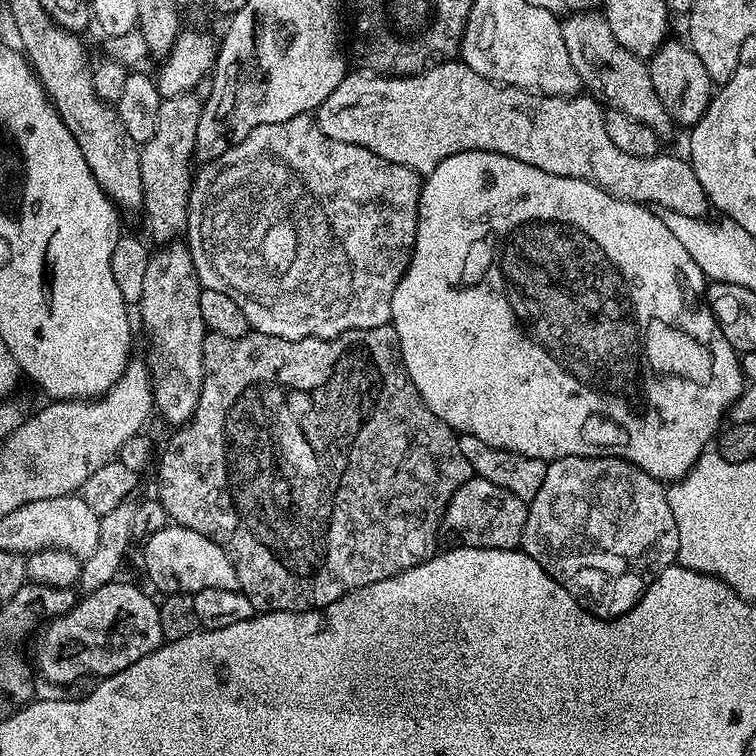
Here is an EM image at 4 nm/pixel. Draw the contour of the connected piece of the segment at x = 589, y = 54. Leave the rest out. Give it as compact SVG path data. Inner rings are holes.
M596 10L573 12L560 20L560 29L562 42L566 42L566 54L570 54L574 70L578 70L581 85L605 109L622 110L630 114L630 118L638 118L642 126L650 126L650 130L654 130L661 142L668 142L678 128L670 118L666 106L662 106L658 90L654 90L647 63L626 50L626 46L618 42L618 38L614 38L614 30L610 30L608 19Z

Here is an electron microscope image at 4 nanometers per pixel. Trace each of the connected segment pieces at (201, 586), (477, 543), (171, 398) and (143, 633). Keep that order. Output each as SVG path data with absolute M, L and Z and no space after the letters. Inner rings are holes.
M169 523L167 528L158 530L153 536L143 541L142 548L144 548L144 572L148 575L149 582L160 591L160 594L174 592L195 594L202 590L237 590L240 587L232 560L222 550L222 546L198 534L198 530L190 530L181 524Z
M473 475L472 479L462 482L454 490L454 498L444 511L444 520L440 524L443 539L452 541L462 548L497 548L498 550L519 549L524 539L528 504L522 498L486 482L482 477Z
M165 243L156 249L148 257L138 305L148 340L152 343L152 349L146 355L152 373L152 403L155 411L164 415L166 423L183 426L196 413L204 381L202 346L206 329L202 309L198 306L202 285L198 266L192 261L192 250L187 243Z
M113 582L94 592L81 595L81 600L65 616L43 625L44 633L36 644L36 660L34 659L35 671L41 677L44 675L50 683L65 686L74 682L74 678L83 675L96 675L101 678L112 676L115 672L126 670L126 666L134 666L138 658L146 658L146 654L165 643L159 603L155 599L152 601L142 589L135 588L132 584L120 583Z

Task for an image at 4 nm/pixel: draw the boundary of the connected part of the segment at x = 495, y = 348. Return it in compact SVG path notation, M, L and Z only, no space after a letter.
M459 152L442 162L438 162L436 169L428 176L423 177L420 186L416 245L412 251L412 261L408 264L406 274L401 278L400 285L394 290L390 323L400 339L404 365L418 390L418 394L426 402L426 406L430 406L430 410L434 414L438 414L438 418L442 418L442 422L446 422L446 426L450 426L453 432L482 438L482 442L486 442L486 446L510 450L545 462L561 460L567 456L590 456L593 454L621 456L623 460L629 460L634 466L646 470L646 474L650 474L658 481L675 482L694 467L696 459L704 455L709 445L717 439L718 433L725 423L728 409L732 407L732 403L740 397L741 392L746 387L744 372L740 369L740 356L736 349L730 346L730 342L726 342L726 338L720 332L718 322L712 311L708 309L707 303L702 302L701 297L700 300L696 297L696 292L703 293L705 288L704 271L700 269L698 262L694 262L694 258L690 258L690 254L684 249L682 242L678 242L678 238L674 238L674 234L670 234L670 226L666 226L663 215L657 214L651 207L635 204L633 200L623 200L617 196L611 196L609 192L602 190L597 184L591 184L585 180L559 176L558 174L546 174L546 170L538 170L538 166L518 162L518 158L510 158L497 152Z

